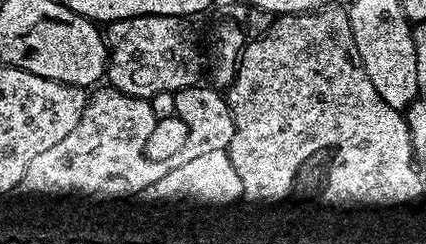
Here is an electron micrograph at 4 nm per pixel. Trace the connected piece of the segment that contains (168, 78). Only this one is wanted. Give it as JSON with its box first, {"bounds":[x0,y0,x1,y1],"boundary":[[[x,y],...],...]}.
{"bounds":[105,16,204,99],"boundary":[[[138,16],[133,17],[130,20],[118,20],[111,22],[106,29],[105,38],[107,40],[107,48],[110,51],[110,63],[107,65],[107,80],[109,84],[121,91],[121,93],[132,95],[133,97],[141,97],[143,99],[149,99],[154,97],[158,93],[162,92],[178,92],[182,89],[188,88],[188,86],[199,84],[201,80],[201,73],[204,73],[204,63],[202,67],[202,55],[204,59],[204,53],[200,51],[200,41],[197,33],[194,31],[193,25],[187,18],[178,16]]]}

